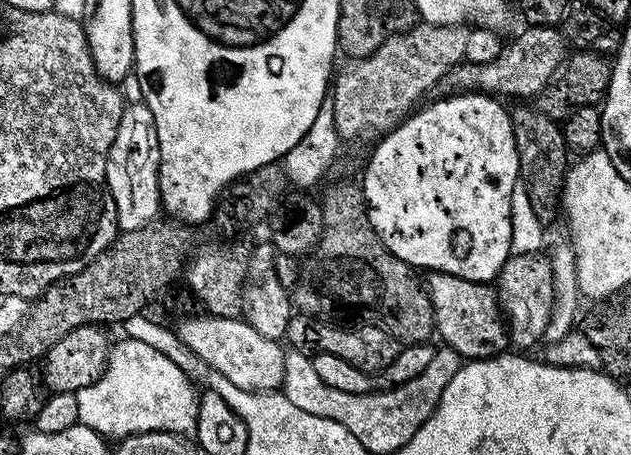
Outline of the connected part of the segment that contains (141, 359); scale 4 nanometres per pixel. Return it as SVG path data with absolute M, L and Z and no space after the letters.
M134 339L122 341L115 348L115 361L107 373L98 382L76 392L79 424L114 439L120 433L120 426L126 429L136 421L146 427L151 424L166 427L199 418L199 394L196 395L193 383L185 371L171 360L172 357Z

